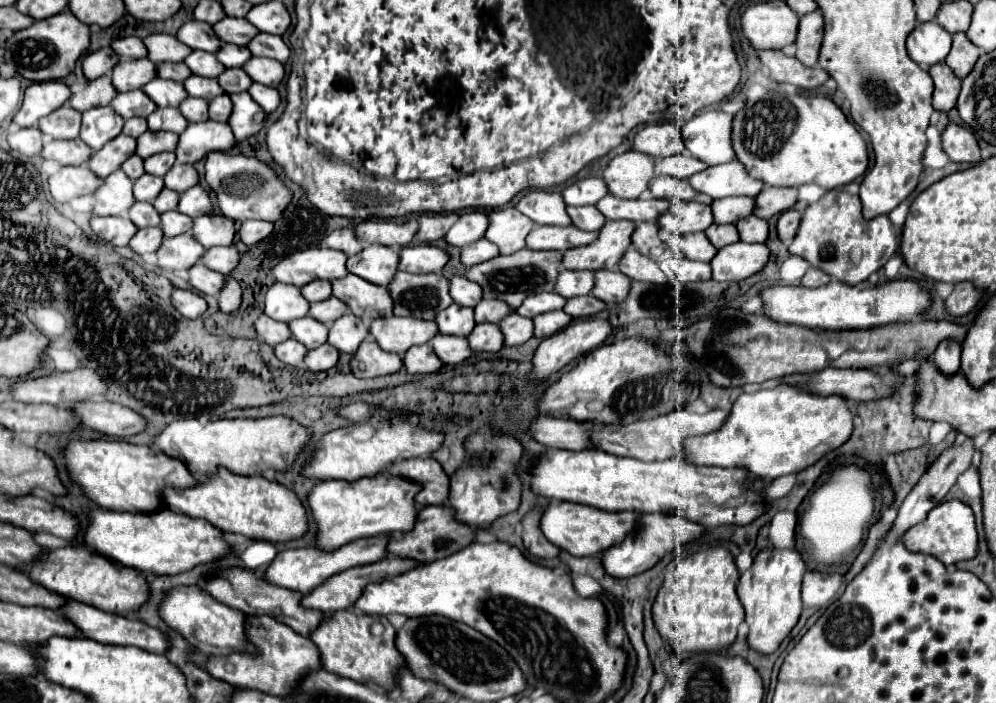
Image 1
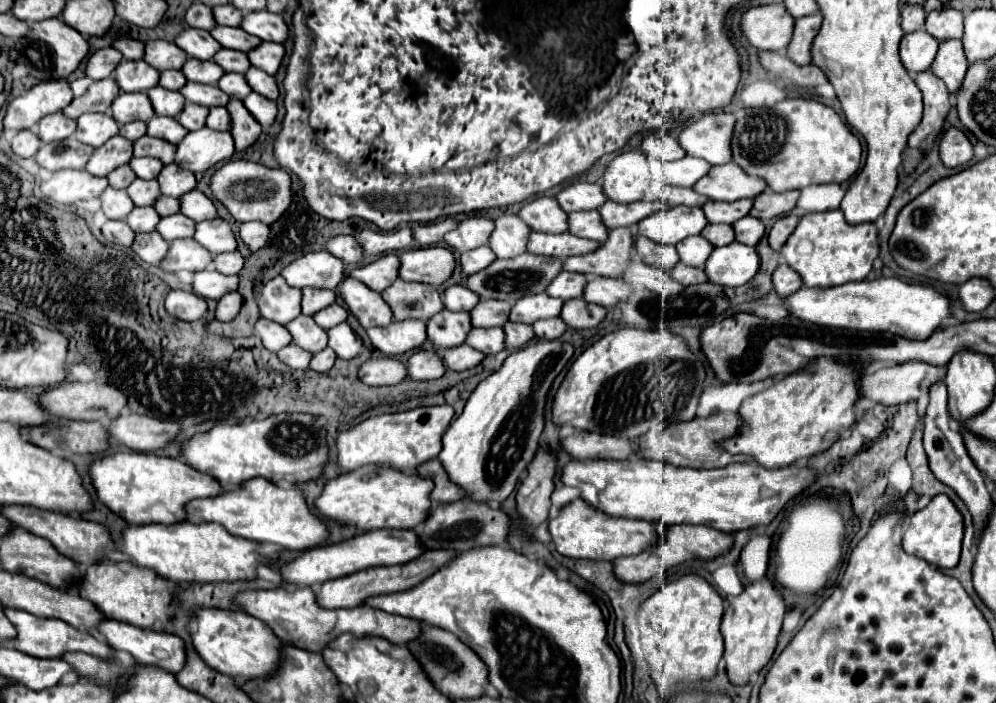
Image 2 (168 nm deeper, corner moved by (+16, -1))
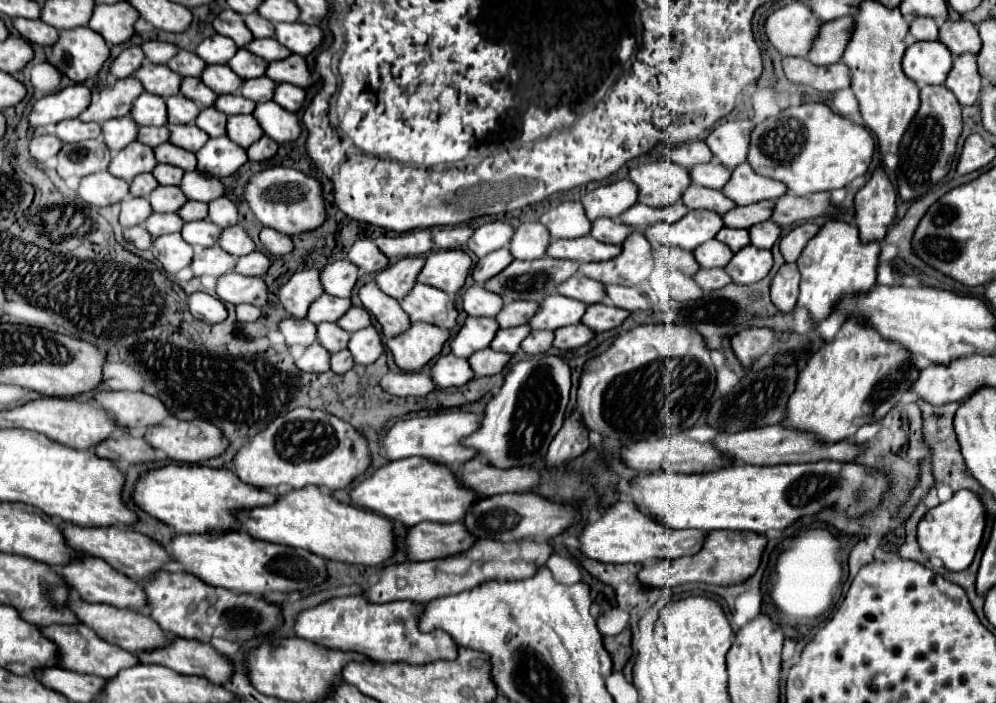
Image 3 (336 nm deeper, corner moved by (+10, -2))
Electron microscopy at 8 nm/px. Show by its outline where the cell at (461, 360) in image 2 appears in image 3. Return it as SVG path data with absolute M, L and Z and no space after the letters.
M488 347L488 349L476 351L476 353L470 357L470 367L472 367L472 371L476 373L476 377L486 377L486 375L490 377L490 375L500 373L510 359L512 359L512 355L508 355L508 353L498 353L498 351L492 351L492 349Z

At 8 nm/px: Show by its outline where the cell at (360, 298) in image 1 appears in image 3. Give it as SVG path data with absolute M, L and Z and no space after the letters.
M370 281L360 289L360 299L364 307L376 317L386 337L402 335L410 327L410 317L402 311L400 301L380 291L380 287Z

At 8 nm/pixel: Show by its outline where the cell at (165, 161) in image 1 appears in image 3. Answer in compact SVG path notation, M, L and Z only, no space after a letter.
M158 165L154 169L154 177L158 179L160 185L180 185L184 171L180 167L174 167L174 165Z

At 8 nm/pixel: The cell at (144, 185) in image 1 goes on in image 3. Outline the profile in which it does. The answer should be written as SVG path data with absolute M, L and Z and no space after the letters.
M158 187L150 193L148 197L152 209L156 213L176 213L186 201L188 197L182 193L180 187Z

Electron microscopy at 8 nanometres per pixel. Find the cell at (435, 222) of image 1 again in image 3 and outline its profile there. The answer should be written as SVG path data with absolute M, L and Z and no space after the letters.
M442 227L434 231L434 243L438 249L458 249L468 243L472 233L470 227Z

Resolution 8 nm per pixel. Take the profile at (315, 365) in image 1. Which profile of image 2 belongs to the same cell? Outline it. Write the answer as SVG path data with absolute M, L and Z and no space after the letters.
M324 348L324 350L320 350L320 352L316 352L312 356L310 370L314 370L314 372L328 372L334 366L334 360L336 360L336 354L330 348Z

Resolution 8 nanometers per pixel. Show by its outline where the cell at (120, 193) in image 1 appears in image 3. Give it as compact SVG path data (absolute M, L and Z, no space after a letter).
M128 197L122 201L122 211L120 211L120 225L122 227L134 227L134 225L144 225L146 219L150 217L152 207L148 199L138 199L138 197Z

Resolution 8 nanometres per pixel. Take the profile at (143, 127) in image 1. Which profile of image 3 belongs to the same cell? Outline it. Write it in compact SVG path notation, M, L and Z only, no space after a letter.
M140 127L138 129L138 141L150 147L158 147L170 139L168 127Z

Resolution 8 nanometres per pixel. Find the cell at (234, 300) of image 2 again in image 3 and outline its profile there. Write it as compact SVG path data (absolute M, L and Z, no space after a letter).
M238 305L236 307L236 317L240 323L248 323L248 321L256 321L260 317L260 309L254 305Z

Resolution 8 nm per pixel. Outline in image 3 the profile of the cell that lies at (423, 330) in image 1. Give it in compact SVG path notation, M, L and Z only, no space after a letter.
M412 323L410 329L394 339L388 339L388 349L402 371L420 371L432 361L448 341L450 331L428 323Z

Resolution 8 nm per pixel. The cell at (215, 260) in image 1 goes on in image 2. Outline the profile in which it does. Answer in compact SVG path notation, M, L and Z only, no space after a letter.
M224 252L214 256L212 260L212 268L218 270L220 274L238 274L244 266L244 258L240 256L240 252Z

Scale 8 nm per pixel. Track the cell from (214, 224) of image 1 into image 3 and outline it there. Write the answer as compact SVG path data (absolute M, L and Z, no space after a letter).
M240 225L224 229L222 239L220 239L220 247L224 251L228 251L230 255L234 255L234 257L248 255L248 253L252 253L256 249L254 241L248 237L248 233Z

